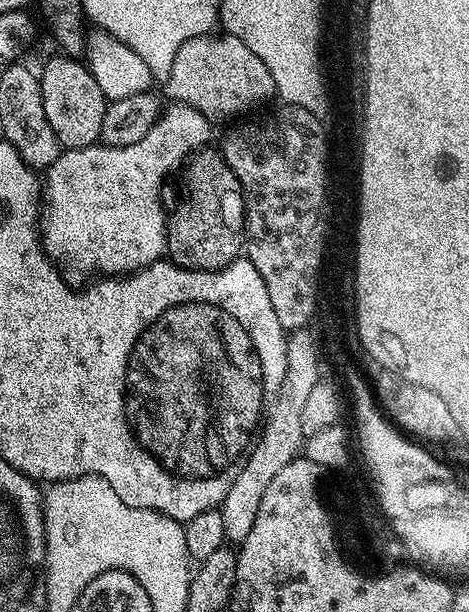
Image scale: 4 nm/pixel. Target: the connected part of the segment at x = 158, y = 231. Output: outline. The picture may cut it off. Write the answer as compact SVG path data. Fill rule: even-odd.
M172 102L161 111L160 117L156 120L154 126L150 126L150 130L146 134L146 138L138 138L138 142L134 142L130 146L109 146L103 142L91 144L89 148L69 148L61 151L60 157L53 164L48 165L46 175L48 175L48 217L42 220L42 247L53 261L60 262L64 259L66 263L73 264L78 271L84 272L87 268L93 268L94 271L100 272L96 274L131 274L139 272L141 268L145 268L148 264L152 264L155 260L161 259L165 255L166 245L168 242L168 230L166 227L166 208L160 205L160 191L164 188L164 179L168 176L168 171L185 158L191 157L192 153L205 147L209 143L208 127L210 121L196 108L192 108L188 104L181 102Z

